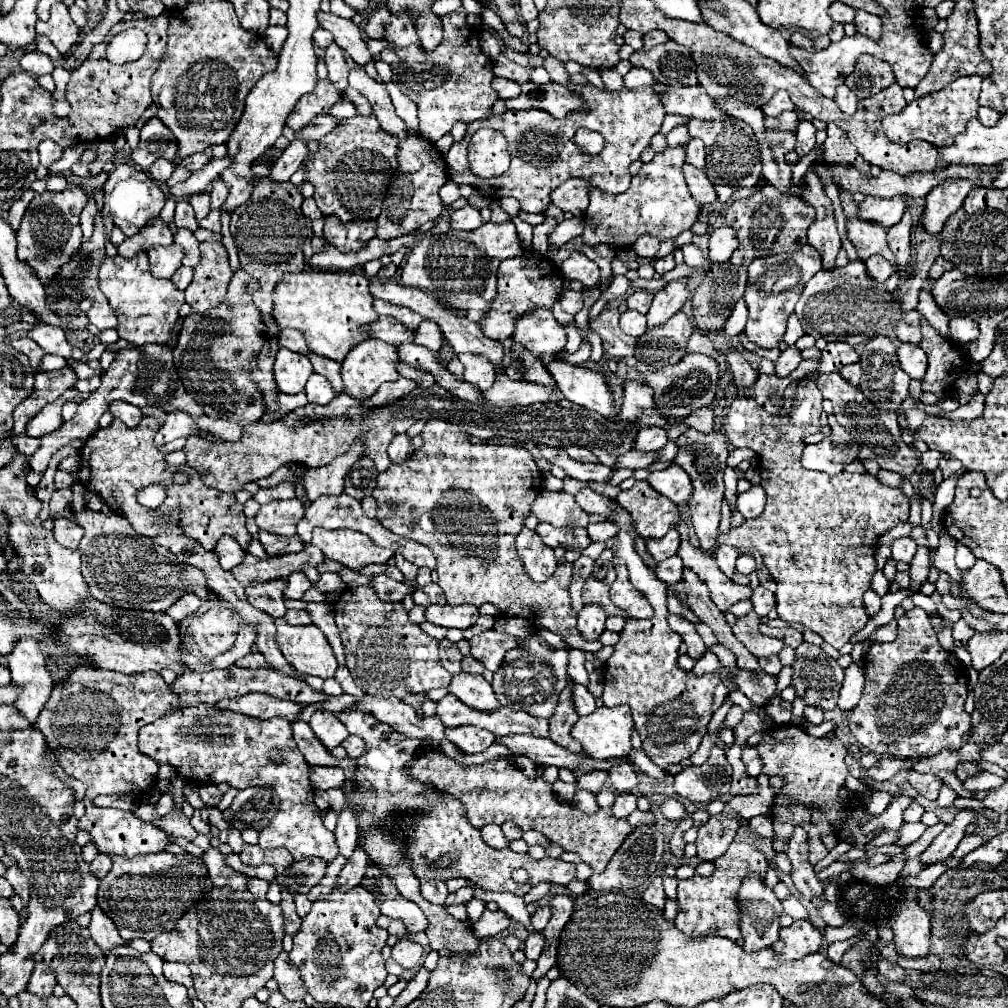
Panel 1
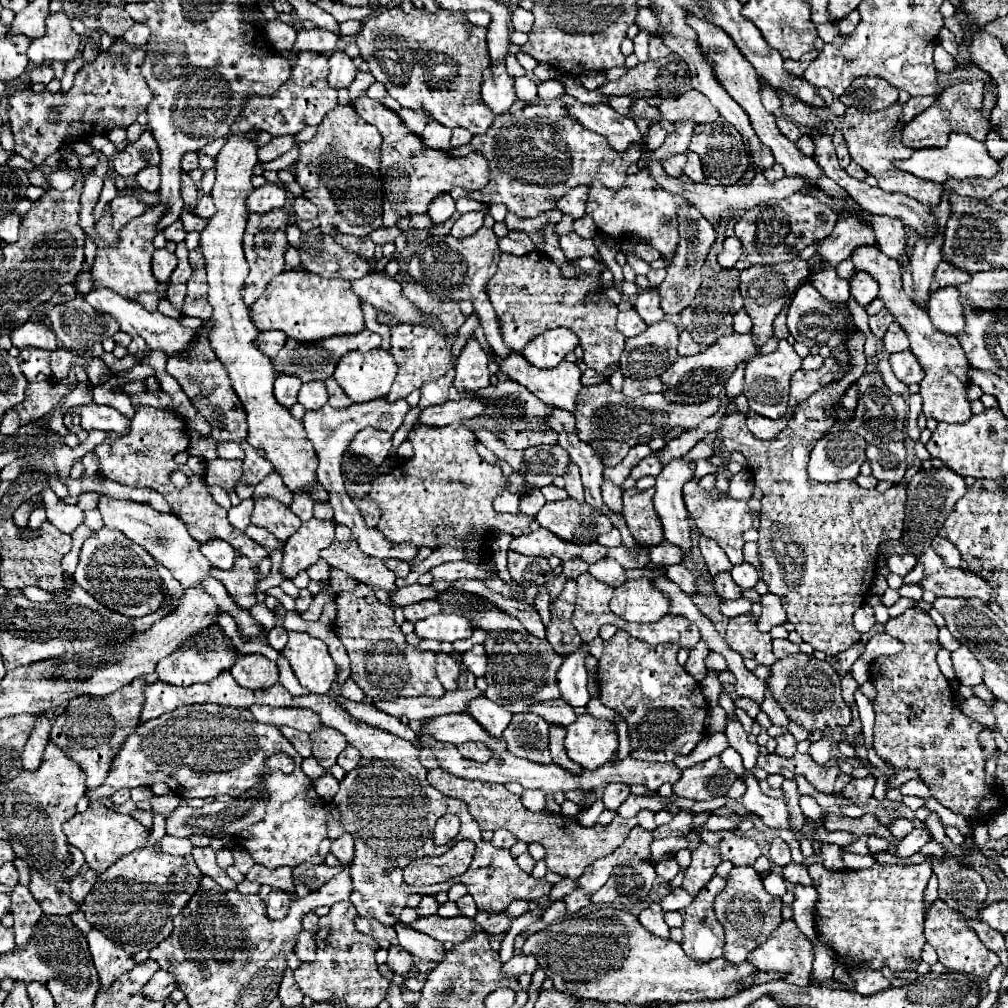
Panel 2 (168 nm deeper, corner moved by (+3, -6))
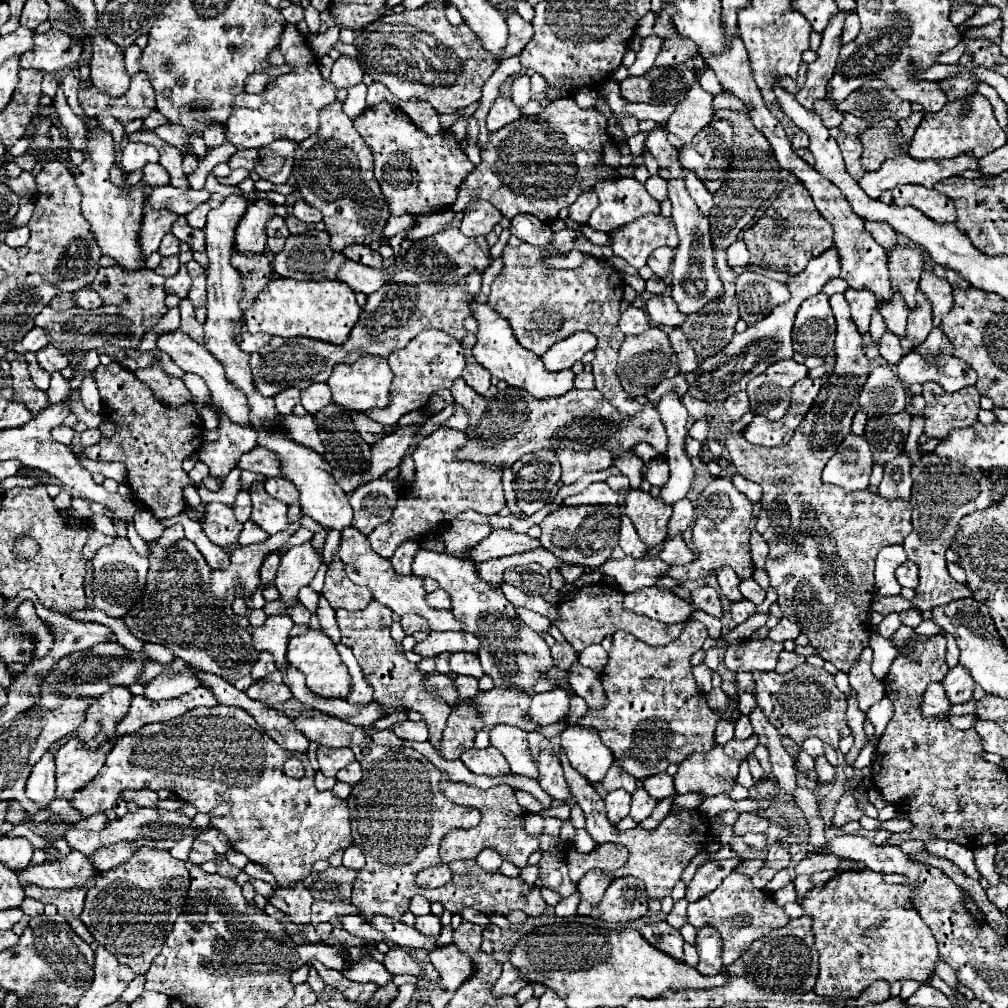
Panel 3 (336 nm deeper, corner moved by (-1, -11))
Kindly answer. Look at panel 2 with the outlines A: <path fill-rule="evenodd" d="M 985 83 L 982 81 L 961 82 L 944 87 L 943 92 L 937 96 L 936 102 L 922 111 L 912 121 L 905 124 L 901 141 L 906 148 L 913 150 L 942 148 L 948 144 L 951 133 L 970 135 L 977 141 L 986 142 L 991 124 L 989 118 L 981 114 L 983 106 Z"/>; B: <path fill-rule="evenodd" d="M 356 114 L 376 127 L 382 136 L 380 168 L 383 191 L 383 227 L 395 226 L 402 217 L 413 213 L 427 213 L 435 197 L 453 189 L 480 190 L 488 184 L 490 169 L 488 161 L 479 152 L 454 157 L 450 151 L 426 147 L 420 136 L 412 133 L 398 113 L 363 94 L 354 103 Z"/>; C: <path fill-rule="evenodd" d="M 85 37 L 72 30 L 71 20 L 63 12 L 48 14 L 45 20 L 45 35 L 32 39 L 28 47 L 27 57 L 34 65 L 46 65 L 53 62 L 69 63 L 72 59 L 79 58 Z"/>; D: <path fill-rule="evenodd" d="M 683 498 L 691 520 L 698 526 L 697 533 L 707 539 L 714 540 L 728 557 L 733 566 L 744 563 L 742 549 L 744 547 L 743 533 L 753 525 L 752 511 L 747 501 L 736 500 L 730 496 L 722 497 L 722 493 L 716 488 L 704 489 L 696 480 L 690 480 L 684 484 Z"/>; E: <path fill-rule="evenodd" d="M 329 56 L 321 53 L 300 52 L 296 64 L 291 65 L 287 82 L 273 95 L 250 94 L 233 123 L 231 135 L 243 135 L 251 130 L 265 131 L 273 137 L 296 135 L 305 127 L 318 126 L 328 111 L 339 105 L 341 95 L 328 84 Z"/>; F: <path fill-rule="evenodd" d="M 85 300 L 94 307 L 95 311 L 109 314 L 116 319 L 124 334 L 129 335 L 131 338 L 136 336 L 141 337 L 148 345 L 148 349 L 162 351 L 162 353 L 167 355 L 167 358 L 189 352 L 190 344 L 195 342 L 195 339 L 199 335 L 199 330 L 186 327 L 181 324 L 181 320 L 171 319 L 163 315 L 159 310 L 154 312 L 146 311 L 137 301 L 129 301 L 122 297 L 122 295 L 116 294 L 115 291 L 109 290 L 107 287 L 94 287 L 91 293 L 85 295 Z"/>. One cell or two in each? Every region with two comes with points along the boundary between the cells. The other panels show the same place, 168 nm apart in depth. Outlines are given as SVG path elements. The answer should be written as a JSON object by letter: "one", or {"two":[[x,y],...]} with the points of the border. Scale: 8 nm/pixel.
{"A":"one","B":"one","C":"one","D":"one","E":"one","F":"one"}

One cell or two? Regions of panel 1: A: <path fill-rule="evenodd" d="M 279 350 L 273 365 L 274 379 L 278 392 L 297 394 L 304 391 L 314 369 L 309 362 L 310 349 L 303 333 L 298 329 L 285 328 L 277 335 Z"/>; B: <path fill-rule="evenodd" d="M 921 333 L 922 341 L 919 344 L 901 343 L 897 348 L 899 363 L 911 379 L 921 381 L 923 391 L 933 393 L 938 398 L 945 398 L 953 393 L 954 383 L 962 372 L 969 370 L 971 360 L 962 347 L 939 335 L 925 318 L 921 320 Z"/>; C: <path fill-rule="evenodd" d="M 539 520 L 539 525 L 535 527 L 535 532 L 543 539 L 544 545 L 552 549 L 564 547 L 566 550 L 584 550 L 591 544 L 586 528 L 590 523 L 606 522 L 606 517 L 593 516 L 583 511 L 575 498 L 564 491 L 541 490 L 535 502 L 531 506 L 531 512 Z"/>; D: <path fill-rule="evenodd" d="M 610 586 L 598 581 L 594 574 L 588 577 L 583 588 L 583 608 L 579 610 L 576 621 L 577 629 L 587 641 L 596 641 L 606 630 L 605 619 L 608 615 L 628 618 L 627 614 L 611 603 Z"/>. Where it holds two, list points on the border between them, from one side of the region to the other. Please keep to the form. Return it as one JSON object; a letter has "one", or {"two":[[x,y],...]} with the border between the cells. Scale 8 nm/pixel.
{"A":{"two":[[280,347],[289,348],[307,355]]},"B":{"two":[[919,344],[919,347],[927,357],[927,366],[921,380]]},"C":{"two":[[539,523],[546,522],[557,527],[585,528]]},"D":{"two":[[584,604],[600,604],[608,614]]}}

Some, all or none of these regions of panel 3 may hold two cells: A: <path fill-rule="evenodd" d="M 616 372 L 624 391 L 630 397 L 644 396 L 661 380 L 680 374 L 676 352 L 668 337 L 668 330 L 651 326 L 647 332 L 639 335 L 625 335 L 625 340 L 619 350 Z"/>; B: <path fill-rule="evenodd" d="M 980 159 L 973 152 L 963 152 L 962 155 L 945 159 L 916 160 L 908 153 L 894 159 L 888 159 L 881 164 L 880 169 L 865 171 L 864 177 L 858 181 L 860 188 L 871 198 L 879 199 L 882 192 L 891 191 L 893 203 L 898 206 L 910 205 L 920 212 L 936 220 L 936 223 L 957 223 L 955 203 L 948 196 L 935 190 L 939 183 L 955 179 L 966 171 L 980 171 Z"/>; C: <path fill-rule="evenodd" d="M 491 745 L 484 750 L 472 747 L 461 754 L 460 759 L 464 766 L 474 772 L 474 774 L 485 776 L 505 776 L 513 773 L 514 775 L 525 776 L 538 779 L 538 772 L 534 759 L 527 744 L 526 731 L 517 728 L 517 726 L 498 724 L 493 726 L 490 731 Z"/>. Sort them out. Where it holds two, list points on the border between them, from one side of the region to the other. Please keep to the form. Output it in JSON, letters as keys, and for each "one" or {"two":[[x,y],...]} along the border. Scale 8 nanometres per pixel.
{"A":"one","B":{"two":[[934,189],[917,183],[902,183],[890,190]]},"C":{"two":[[490,745],[503,756],[511,772]]}}

